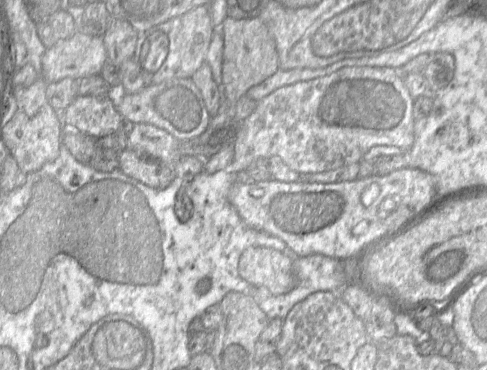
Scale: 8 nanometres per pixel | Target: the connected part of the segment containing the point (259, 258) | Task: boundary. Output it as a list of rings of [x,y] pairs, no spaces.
[[[250,246],[242,252],[238,272],[248,283],[266,287],[274,295],[291,291],[297,283],[293,256],[263,246]]]

